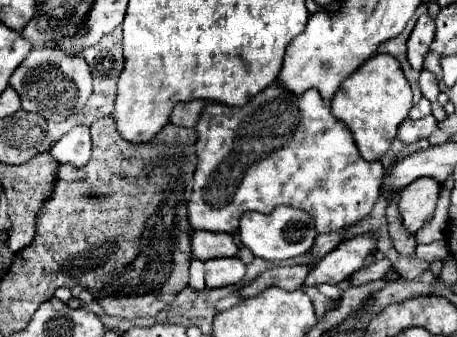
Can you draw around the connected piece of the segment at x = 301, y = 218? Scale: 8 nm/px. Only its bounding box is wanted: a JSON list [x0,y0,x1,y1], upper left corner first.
[240,207,316,261]

